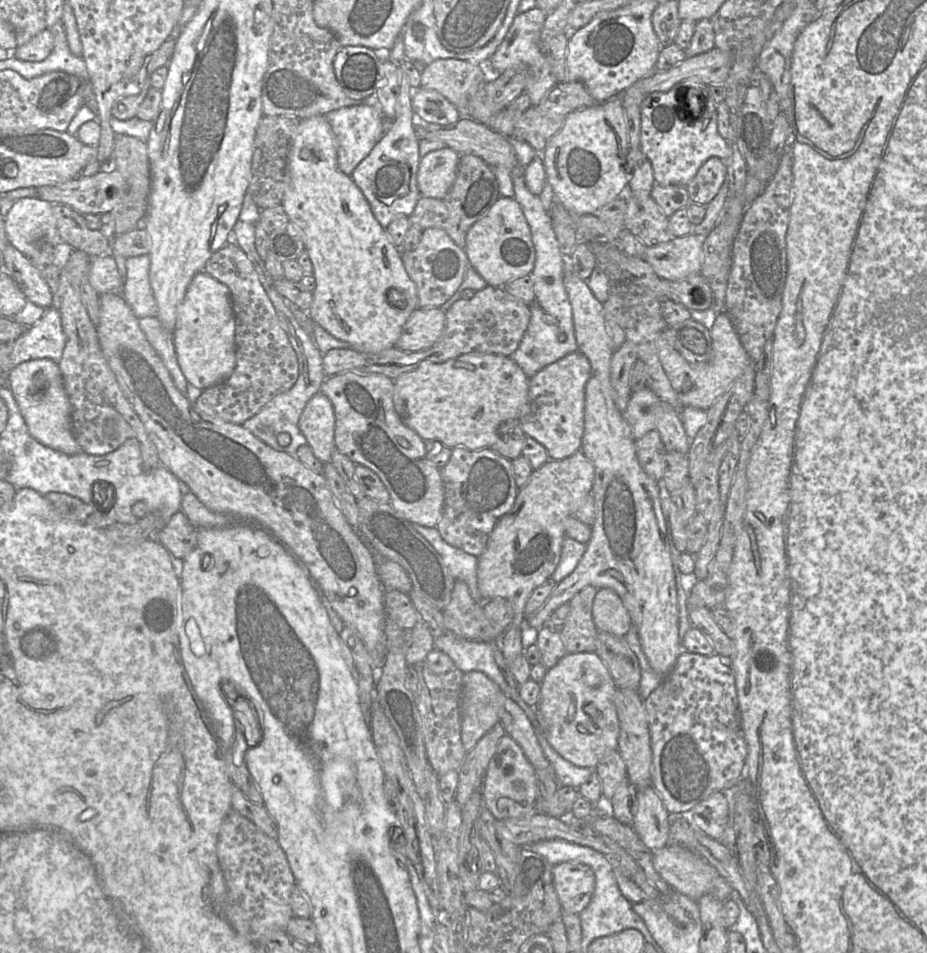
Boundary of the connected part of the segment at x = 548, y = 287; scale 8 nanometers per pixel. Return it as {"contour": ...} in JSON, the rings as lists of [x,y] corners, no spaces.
{"contour":[[[517,165],[511,172],[514,199],[519,203],[530,227],[535,249],[535,264],[530,273],[534,285],[535,301],[530,306],[530,319],[518,348],[510,358],[523,370],[528,378],[547,365],[577,351],[574,335],[572,307],[564,287],[565,256],[562,254],[552,220],[543,209],[539,195],[532,194],[525,185],[524,169]]]}

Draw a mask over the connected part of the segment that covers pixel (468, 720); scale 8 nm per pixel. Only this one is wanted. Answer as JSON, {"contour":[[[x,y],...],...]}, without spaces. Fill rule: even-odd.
{"contour":[[[482,672],[464,673],[461,690],[461,739],[466,752],[500,720],[502,692]]]}

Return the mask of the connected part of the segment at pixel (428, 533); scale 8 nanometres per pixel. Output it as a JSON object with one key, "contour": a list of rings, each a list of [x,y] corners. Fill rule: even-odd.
{"contour":[[[412,523],[412,526],[439,553],[453,577],[466,583],[474,601],[481,603],[483,599],[478,588],[477,578],[478,557],[449,545],[443,540],[436,527],[424,527],[415,523]]]}

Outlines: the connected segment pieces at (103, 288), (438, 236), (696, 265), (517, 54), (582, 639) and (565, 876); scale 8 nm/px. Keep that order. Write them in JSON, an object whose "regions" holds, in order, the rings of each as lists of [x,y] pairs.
{"regions":[[[[111,255],[92,257],[89,281],[99,295],[122,293],[122,278]]],[[[431,227],[422,230],[421,239],[415,249],[400,251],[404,268],[415,283],[418,307],[440,307],[448,301],[462,283],[469,265],[467,255],[442,228]]],[[[691,233],[647,247],[644,253],[654,272],[669,281],[681,281],[699,274],[703,263],[703,240]]],[[[535,7],[529,11],[518,13],[498,49],[491,57],[491,66],[498,74],[513,68],[527,67],[529,70],[529,81],[524,90],[530,98],[531,106],[538,105],[543,96],[558,82],[546,59],[544,44],[542,42],[542,29],[547,14],[540,8]]],[[[587,586],[569,601],[569,614],[560,634],[567,653],[596,652],[597,633],[592,616],[598,588]]],[[[581,863],[553,865],[552,881],[563,911],[577,915],[587,907],[595,889],[593,871]]]]}

